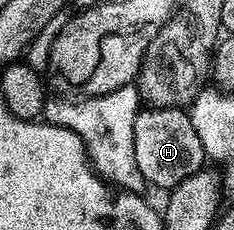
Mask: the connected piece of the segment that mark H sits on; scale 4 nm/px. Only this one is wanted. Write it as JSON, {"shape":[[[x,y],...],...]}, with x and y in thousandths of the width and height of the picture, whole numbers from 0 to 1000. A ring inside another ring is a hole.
{"shape":[[[611,461],[573,530],[573,609],[581,717],[598,717],[598,752],[615,752],[645,817],[722,822],[769,804],[786,770],[821,770],[821,752],[859,743],[889,691],[838,557],[778,465]]]}

